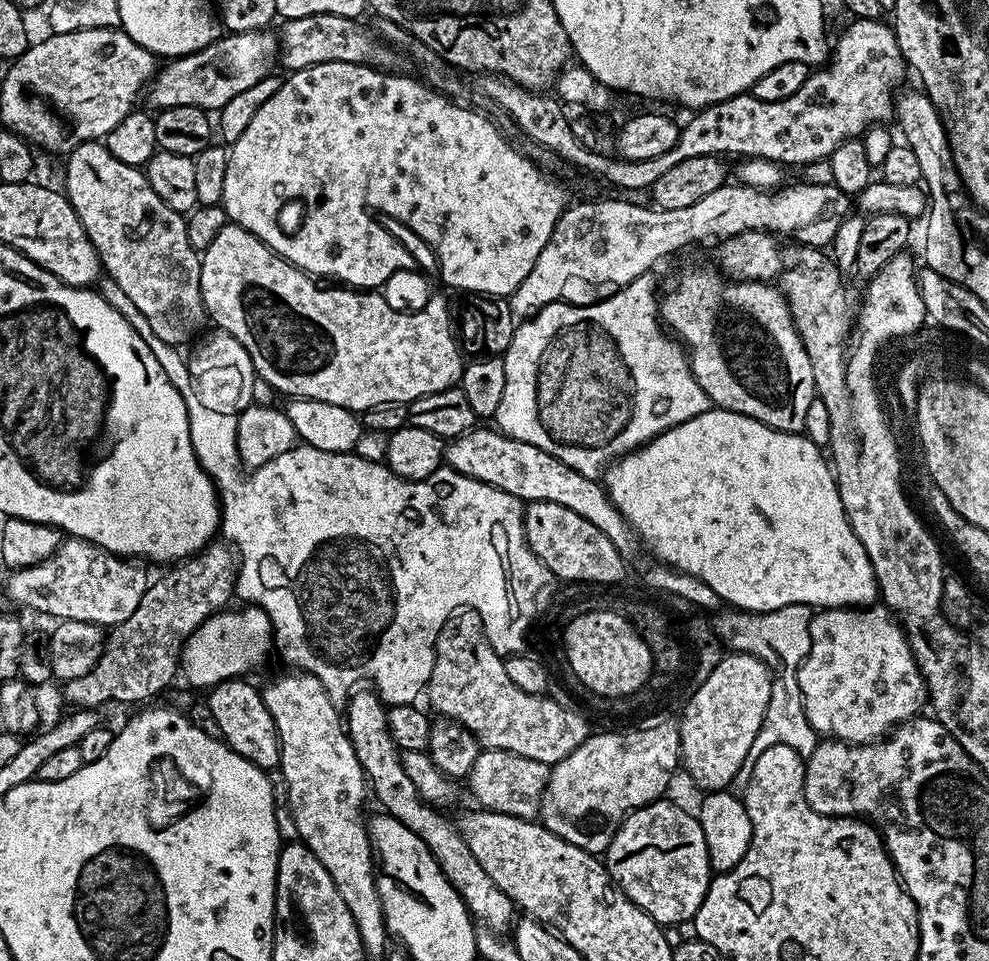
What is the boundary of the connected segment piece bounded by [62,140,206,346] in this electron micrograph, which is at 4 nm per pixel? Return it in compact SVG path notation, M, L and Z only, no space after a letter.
M87 140L68 152L66 159L68 165L62 168L63 191L95 246L107 279L115 282L122 294L134 302L146 322L150 322L150 330L154 330L162 342L173 346L187 345L197 335L195 332L206 324L204 303L200 297L201 257L197 249L190 246L190 238L186 238L187 219L181 213L170 210L170 206L154 194L147 175L141 169L118 162L107 143Z

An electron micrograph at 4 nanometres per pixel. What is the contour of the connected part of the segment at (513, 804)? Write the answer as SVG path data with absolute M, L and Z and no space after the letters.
M491 750L487 754L481 754L474 762L470 783L474 791L480 792L481 805L523 820L530 820L540 815L540 798L548 785L549 771L549 765L534 762L534 758L516 756L513 752Z

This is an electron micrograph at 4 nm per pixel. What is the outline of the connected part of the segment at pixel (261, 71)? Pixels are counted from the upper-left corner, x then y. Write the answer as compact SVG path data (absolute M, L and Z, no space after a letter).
M275 31L228 32L200 52L169 59L165 63L168 65L165 68L163 65L153 75L146 100L148 96L156 110L170 106L194 106L203 108L209 114L219 113L226 102L234 98L234 94L242 94L242 90L250 90L250 86L269 79L268 71L278 64L278 51L279 41Z

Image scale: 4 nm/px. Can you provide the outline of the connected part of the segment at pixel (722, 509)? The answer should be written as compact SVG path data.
M712 406L707 412L666 430L662 435L649 440L647 444L619 457L607 469L607 476L606 491L609 499L631 524L643 547L645 544L656 555L655 559L659 563L706 582L706 586L714 589L721 601L733 609L746 612L773 612L791 604L810 604L820 610L844 610L849 606L872 606L875 605L872 604L875 600L877 603L876 575L862 542L848 525L848 515L842 506L833 469L825 453L804 434L780 432L749 416Z

